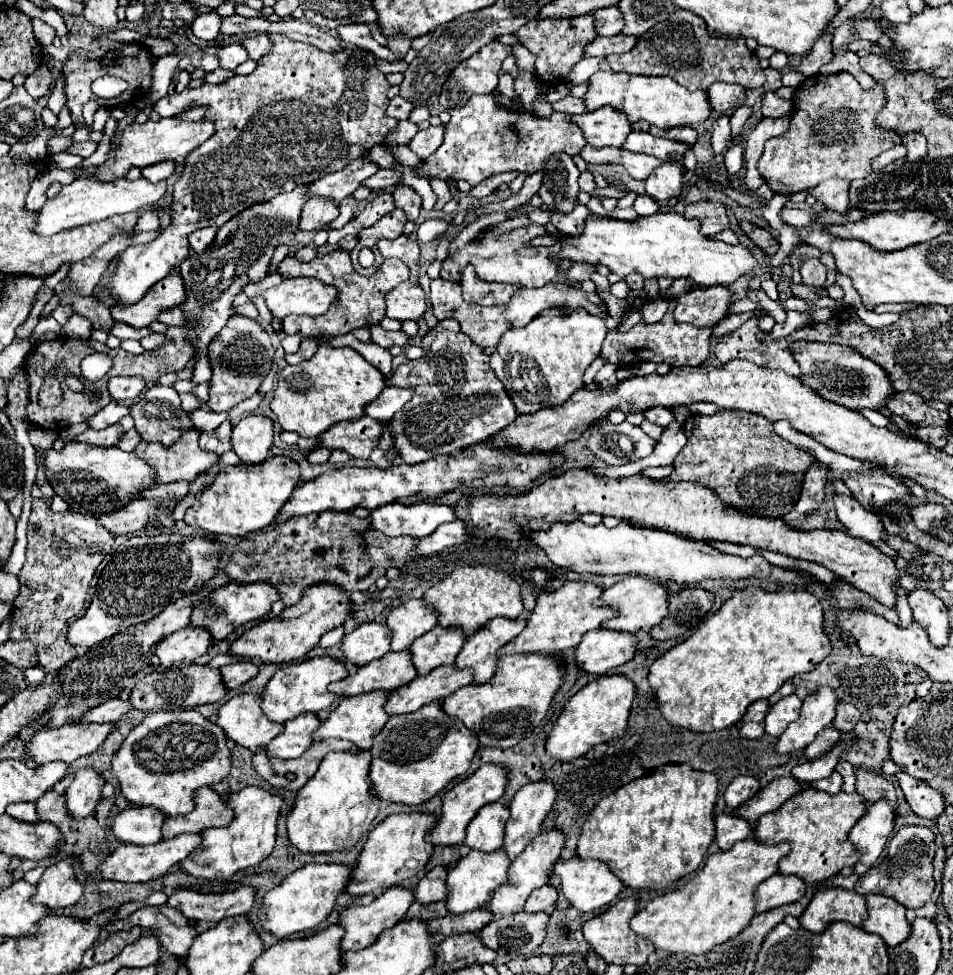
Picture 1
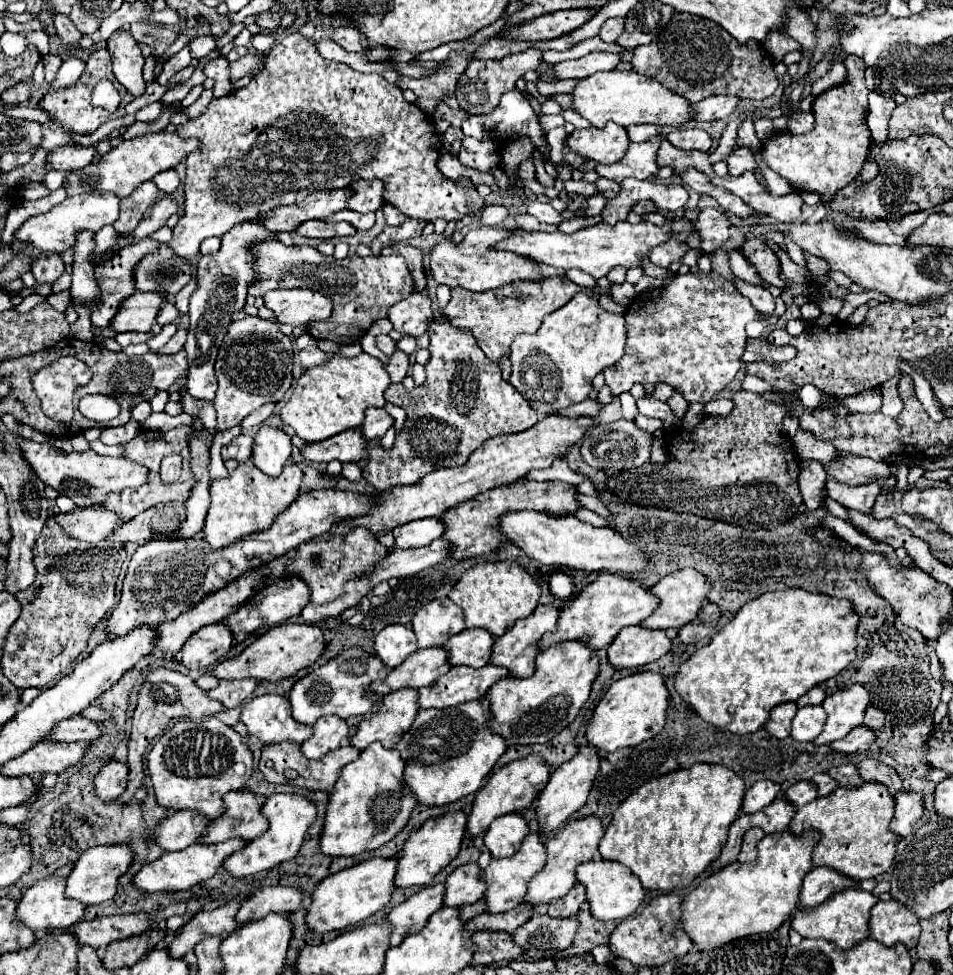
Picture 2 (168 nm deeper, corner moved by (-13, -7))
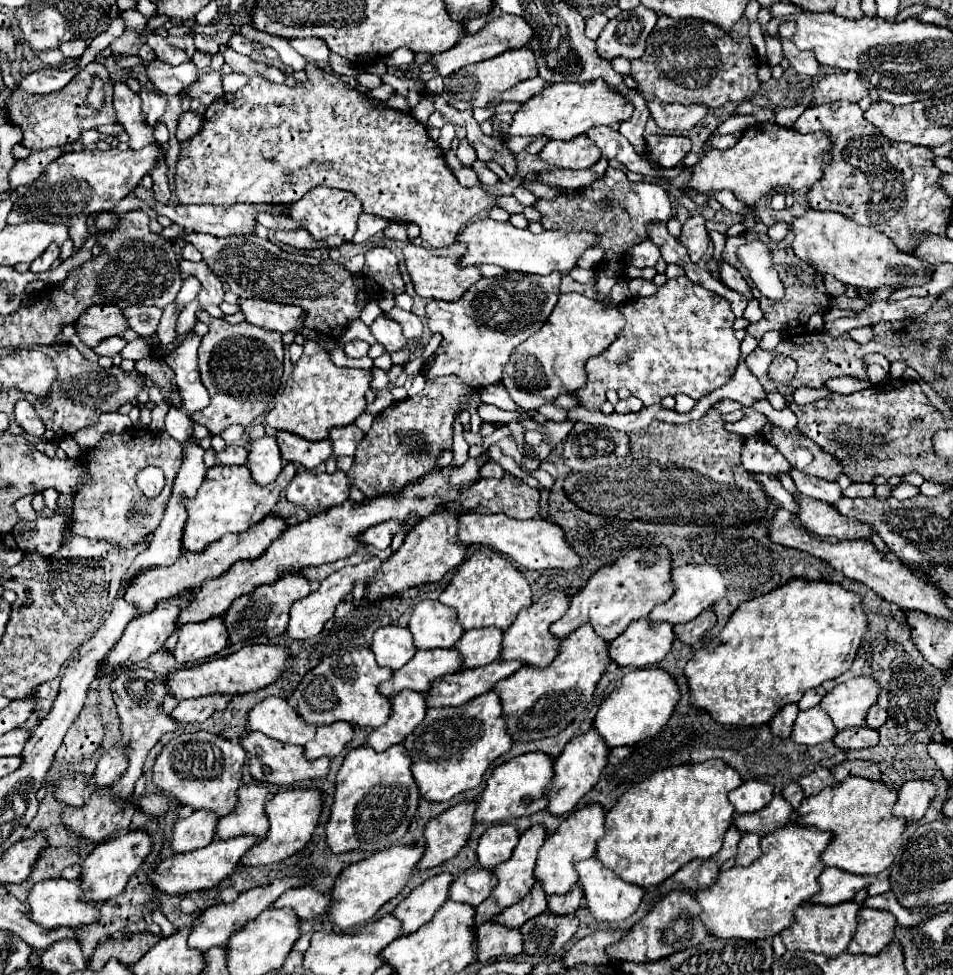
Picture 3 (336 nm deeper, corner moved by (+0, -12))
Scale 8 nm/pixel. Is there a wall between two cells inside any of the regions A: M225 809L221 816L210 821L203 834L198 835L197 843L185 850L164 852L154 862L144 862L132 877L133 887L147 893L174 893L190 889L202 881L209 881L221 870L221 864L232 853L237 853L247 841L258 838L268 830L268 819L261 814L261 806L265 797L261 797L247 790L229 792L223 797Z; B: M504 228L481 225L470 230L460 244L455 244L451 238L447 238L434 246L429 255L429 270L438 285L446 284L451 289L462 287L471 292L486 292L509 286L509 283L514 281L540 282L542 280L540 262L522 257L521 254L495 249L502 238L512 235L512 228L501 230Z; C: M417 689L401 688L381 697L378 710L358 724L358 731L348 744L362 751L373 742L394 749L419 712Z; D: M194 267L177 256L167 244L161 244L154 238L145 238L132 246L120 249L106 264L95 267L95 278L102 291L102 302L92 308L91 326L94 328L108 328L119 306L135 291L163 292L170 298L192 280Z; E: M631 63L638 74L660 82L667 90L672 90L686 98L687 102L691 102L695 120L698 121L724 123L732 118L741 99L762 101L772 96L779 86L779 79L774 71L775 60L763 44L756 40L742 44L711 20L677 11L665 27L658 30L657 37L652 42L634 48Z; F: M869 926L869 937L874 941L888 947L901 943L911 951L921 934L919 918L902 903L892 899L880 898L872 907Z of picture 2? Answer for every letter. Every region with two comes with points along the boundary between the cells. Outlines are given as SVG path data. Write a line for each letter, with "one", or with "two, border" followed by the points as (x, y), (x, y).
A: two, border (246, 841), (233, 837), (214, 843), (197, 843)
B: one
C: one
D: two, border (161, 244), (157, 250), (148, 253), (133, 269), (133, 282), (136, 290)
E: two, border (740, 99), (730, 94), (714, 94), (692, 104)
F: one

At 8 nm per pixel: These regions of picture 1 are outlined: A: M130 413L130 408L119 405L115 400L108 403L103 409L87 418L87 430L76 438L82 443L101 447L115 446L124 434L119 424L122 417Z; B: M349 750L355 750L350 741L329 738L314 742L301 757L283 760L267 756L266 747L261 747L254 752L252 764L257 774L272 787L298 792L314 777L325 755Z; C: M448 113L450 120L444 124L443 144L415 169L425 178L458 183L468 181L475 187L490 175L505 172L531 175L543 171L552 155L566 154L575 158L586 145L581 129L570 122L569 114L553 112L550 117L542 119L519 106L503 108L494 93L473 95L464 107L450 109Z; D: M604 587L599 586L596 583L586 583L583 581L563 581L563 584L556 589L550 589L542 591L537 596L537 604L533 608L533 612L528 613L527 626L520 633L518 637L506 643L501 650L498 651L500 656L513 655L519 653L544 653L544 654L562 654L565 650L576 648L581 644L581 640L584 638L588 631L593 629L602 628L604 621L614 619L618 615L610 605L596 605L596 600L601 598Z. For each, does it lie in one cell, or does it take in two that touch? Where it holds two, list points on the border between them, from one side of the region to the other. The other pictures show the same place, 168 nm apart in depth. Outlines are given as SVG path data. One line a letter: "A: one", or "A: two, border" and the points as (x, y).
A: two, border (118, 422), (114, 422), (102, 429), (88, 428)
B: one
C: one
D: one

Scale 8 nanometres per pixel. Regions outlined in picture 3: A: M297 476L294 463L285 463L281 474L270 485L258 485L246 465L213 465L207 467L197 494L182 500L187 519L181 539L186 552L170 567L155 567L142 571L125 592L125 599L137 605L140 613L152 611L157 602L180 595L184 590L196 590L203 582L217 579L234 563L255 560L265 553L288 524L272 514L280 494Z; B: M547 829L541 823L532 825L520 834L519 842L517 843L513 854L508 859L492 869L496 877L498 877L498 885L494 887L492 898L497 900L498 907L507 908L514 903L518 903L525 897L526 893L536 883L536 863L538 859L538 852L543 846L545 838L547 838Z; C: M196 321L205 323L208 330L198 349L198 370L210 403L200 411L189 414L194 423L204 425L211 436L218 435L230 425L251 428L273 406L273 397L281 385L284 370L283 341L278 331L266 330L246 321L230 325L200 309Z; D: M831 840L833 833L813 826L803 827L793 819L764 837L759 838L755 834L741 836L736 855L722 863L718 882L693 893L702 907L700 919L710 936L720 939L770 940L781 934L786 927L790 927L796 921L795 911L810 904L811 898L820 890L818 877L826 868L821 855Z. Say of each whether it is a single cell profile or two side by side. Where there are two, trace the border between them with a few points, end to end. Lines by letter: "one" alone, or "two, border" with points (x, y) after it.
A: two, border (271, 514), (269, 513), (255, 525), (242, 532), (225, 533), (198, 552), (186, 552)
B: one
C: one
D: two, border (760, 838), (761, 854), (757, 858), (745, 865), (733, 865), (721, 869)

